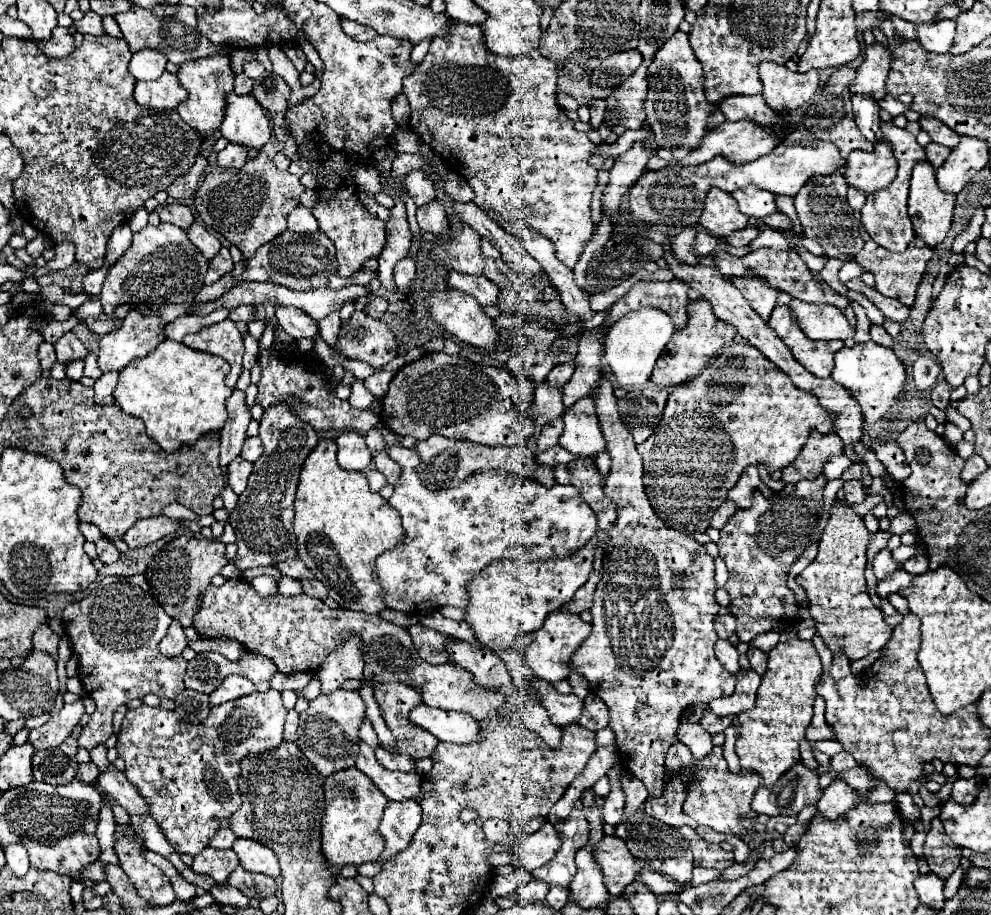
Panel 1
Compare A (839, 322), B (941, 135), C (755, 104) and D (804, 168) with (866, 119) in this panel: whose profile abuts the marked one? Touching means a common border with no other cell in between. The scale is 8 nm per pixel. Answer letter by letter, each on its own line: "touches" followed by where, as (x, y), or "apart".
A: apart
B: apart
C: apart
D: apart

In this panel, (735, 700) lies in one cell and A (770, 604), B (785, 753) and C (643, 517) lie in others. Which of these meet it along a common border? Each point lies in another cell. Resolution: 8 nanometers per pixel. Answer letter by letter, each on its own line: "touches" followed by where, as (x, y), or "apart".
A: apart
B: touches (755, 699)
C: touches (725, 696)

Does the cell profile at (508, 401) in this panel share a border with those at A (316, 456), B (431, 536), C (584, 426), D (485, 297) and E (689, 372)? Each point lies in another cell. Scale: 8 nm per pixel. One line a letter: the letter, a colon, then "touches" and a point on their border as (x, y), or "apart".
A: apart
B: touches (391, 429)
C: apart
D: apart
E: apart

